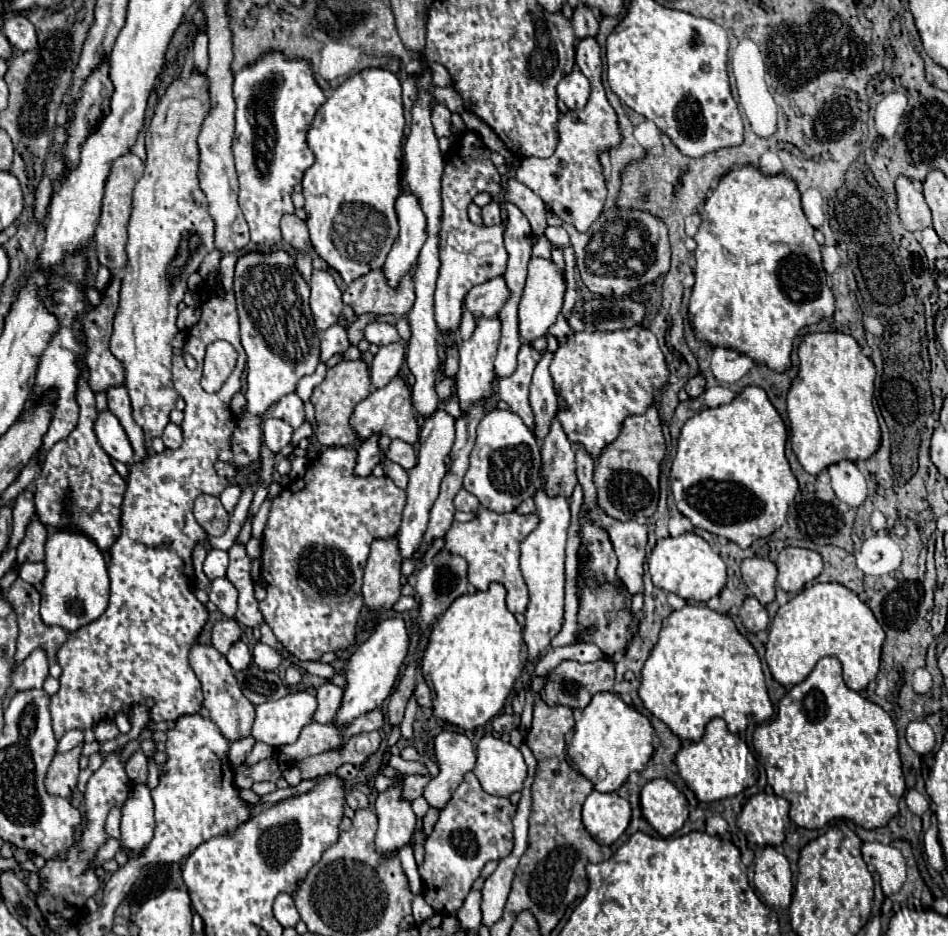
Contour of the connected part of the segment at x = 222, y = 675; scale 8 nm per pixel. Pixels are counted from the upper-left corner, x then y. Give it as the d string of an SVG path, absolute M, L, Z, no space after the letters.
M195 643L191 647L191 651L189 651L189 663L191 663L197 679L201 681L203 697L205 697L203 705L211 711L211 721L219 727L223 737L229 743L249 737L249 731L251 731L251 725L253 725L253 711L255 711L255 707L253 707L253 703L249 703L249 699L245 699L245 695L237 687L235 671L229 667L227 659L213 645Z

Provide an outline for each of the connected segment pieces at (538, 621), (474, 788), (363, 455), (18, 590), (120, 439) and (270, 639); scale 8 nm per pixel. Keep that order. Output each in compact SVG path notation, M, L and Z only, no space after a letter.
M537 489L535 507L539 525L521 543L521 571L529 587L529 607L525 613L523 639L527 645L529 659L539 657L541 651L549 649L551 639L561 631L563 625L563 597L565 597L565 541L569 527L569 501L563 495L547 495L545 489Z
M473 773L465 775L449 803L441 809L439 821L425 841L425 857L419 865L419 875L427 885L427 905L431 905L435 913L453 915L461 909L485 863L493 859L499 861L509 855L513 849L513 811L515 805L511 805L509 799L485 793Z
M373 433L369 439L365 439L359 447L357 447L359 459L357 459L357 467L355 473L365 477L371 473L371 469L381 461L381 449L379 449L379 435Z
M17 577L5 599L13 607L19 623L15 665L21 665L27 655L39 647L47 653L49 661L55 661L59 647L67 639L67 633L61 631L61 627L45 627L45 623L41 623L39 593L33 589L33 585Z
M111 411L99 413L97 423L95 423L95 433L97 433L97 439L99 439L101 447L105 449L105 453L111 459L125 463L127 467L133 467L135 455L133 455L131 443L127 439L121 423L117 421L117 417Z
M261 621L261 625L257 625L257 627L259 627L259 631L261 631L261 643L267 643L267 645L271 645L273 649L281 649L279 641L275 639L273 631L269 629L269 625L267 625L265 621Z

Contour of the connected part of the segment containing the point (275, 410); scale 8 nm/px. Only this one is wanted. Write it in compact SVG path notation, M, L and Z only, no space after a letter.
M289 393L283 399L279 399L271 409L267 410L264 418L275 417L287 421L293 429L297 429L305 421L305 411L303 411L303 401L299 399L297 393Z

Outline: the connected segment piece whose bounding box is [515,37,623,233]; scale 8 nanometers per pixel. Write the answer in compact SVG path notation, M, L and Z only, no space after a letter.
M593 37L579 41L577 45L577 65L583 75L591 83L591 97L583 109L567 111L559 117L559 143L551 157L525 157L515 171L517 181L525 183L563 223L573 225L577 231L587 231L593 221L601 215L607 187L603 181L603 167L599 163L601 153L619 147L623 135L619 129L619 121L615 109L609 105L605 97L605 89L601 85L601 49Z

